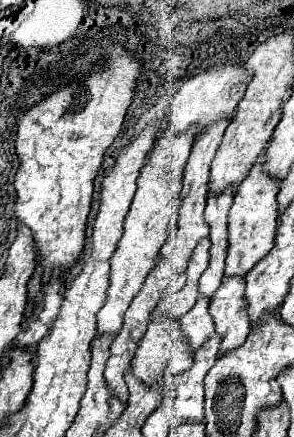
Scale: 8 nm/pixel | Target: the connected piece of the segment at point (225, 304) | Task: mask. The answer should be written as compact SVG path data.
M223 277L221 287L209 301L209 313L215 321L215 331L223 337L219 353L227 353L245 343L251 331L251 321L245 309L243 277Z

